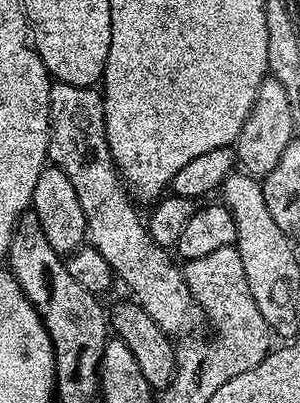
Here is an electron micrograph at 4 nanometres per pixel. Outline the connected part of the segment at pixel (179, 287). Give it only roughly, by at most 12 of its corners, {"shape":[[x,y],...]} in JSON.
{"shape":[[55,82],[50,165],[90,245],[164,333],[200,317],[115,166],[103,95]]}

